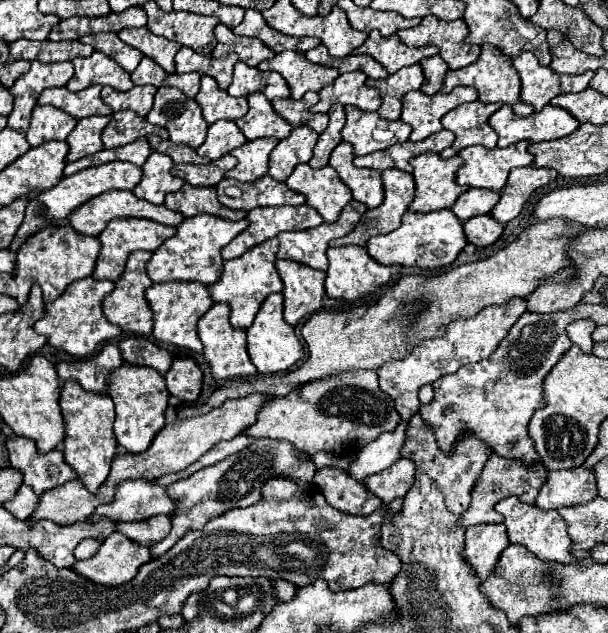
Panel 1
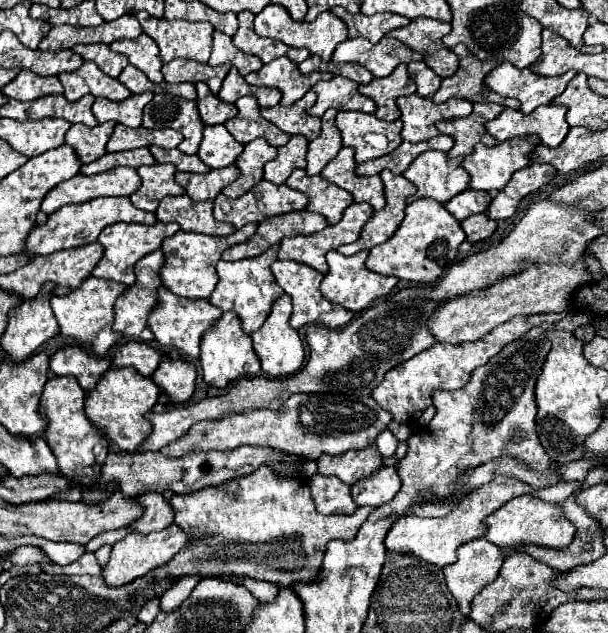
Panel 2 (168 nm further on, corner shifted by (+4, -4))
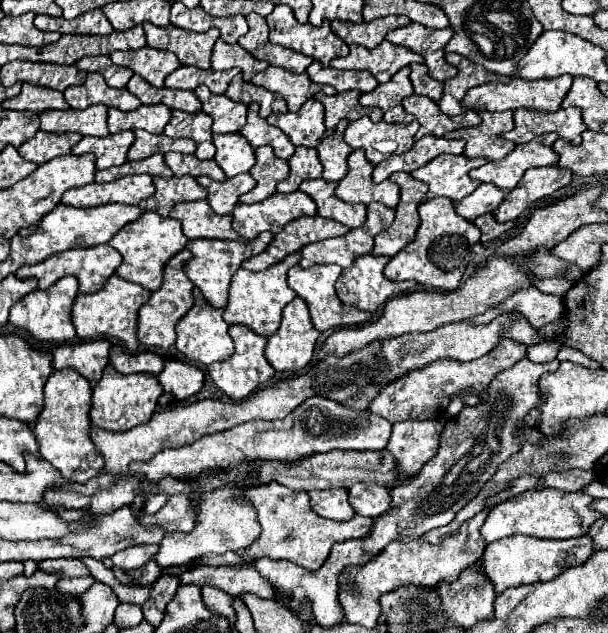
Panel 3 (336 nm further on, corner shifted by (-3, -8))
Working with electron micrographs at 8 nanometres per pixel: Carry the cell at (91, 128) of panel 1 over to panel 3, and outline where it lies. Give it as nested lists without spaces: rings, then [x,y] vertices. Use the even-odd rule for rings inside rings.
[[[119,132],[109,134],[105,138],[91,138],[85,136],[79,144],[73,146],[73,154],[95,154],[97,156],[97,170],[105,170],[111,166],[119,166],[127,162],[127,148],[135,142],[133,132]]]

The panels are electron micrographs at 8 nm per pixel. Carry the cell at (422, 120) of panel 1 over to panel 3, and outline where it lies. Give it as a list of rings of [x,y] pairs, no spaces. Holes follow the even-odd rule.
[[[409,96],[403,100],[403,108],[415,116],[415,120],[421,124],[419,132],[415,134],[415,140],[423,138],[425,134],[435,134],[435,136],[443,136],[449,130],[459,130],[465,126],[477,126],[481,124],[481,116],[473,110],[463,112],[455,118],[445,116],[439,106],[429,100],[427,96]]]

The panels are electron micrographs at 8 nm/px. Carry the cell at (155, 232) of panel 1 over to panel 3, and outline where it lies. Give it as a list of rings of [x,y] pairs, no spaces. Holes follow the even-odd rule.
[[[143,212],[141,218],[137,218],[135,222],[125,224],[111,240],[109,244],[115,246],[115,250],[121,252],[123,262],[117,268],[117,274],[125,280],[137,282],[143,288],[149,290],[159,290],[161,282],[163,282],[163,268],[167,264],[167,260],[171,256],[175,256],[177,252],[181,252],[187,246],[187,238],[181,232],[181,224],[175,218],[163,218],[155,212]]]

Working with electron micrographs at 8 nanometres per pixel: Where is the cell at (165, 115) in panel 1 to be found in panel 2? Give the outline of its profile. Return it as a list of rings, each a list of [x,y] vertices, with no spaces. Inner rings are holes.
[[[154,94],[142,116],[144,128],[172,128],[178,130],[184,140],[178,150],[184,154],[196,154],[202,142],[202,120],[192,100],[180,100],[170,94]]]

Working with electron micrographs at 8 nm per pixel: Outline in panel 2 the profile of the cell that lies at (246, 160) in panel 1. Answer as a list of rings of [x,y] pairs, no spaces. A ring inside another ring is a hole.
[[[256,138],[244,146],[244,152],[236,158],[236,168],[240,170],[240,176],[224,188],[224,194],[228,198],[240,198],[246,194],[252,186],[256,186],[262,180],[262,168],[268,160],[276,158],[276,148],[270,146],[264,138]]]

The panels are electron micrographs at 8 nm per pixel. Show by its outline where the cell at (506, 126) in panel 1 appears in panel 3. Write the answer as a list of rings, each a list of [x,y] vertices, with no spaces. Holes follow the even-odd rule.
[[[517,108],[515,128],[503,136],[507,140],[513,140],[515,144],[521,144],[521,142],[531,142],[535,136],[541,136],[545,132],[557,132],[563,140],[579,144],[583,130],[587,130],[587,126],[583,124],[579,108],[567,108],[567,110],[561,108],[557,112],[537,112],[529,108],[525,110]]]

